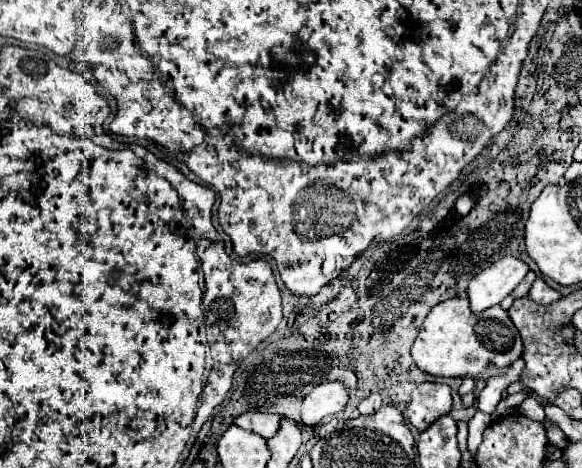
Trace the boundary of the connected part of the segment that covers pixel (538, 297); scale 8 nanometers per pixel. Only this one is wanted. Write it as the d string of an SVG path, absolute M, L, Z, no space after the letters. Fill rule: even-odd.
M536 278L532 288L530 288L530 294L528 294L536 304L554 304L562 298L562 294L554 288L550 288L542 278Z

